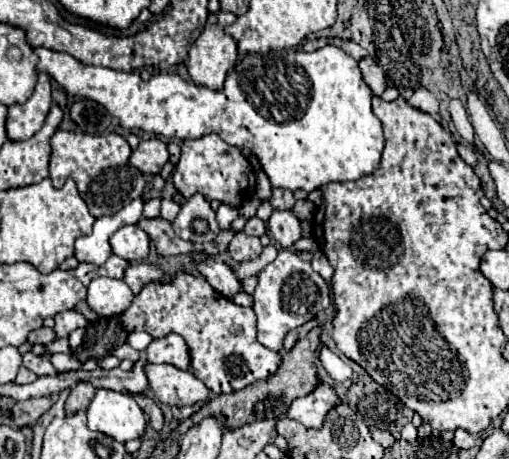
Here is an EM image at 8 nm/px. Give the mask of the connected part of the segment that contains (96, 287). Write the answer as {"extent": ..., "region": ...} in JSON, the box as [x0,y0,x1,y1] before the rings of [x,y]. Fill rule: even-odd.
{"extent":[86,277,132,317],"region":[[[96,277],[88,285],[86,303],[90,309],[102,317],[119,315],[132,301],[132,291],[124,281],[110,277]]]}

